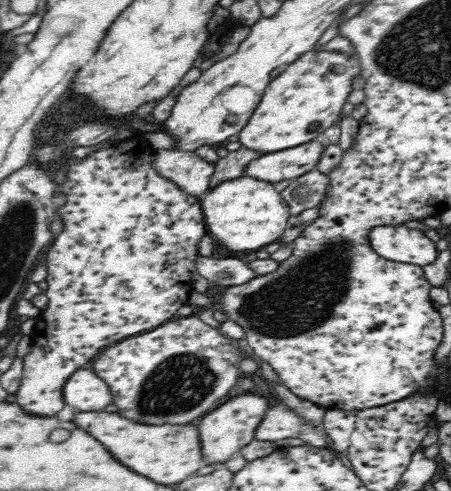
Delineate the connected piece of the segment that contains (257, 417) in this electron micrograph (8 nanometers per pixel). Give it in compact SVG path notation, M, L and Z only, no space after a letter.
M246 391L236 395L222 403L200 419L200 441L202 441L202 453L208 463L221 463L234 457L255 438L256 430L270 409L268 398L259 392Z

